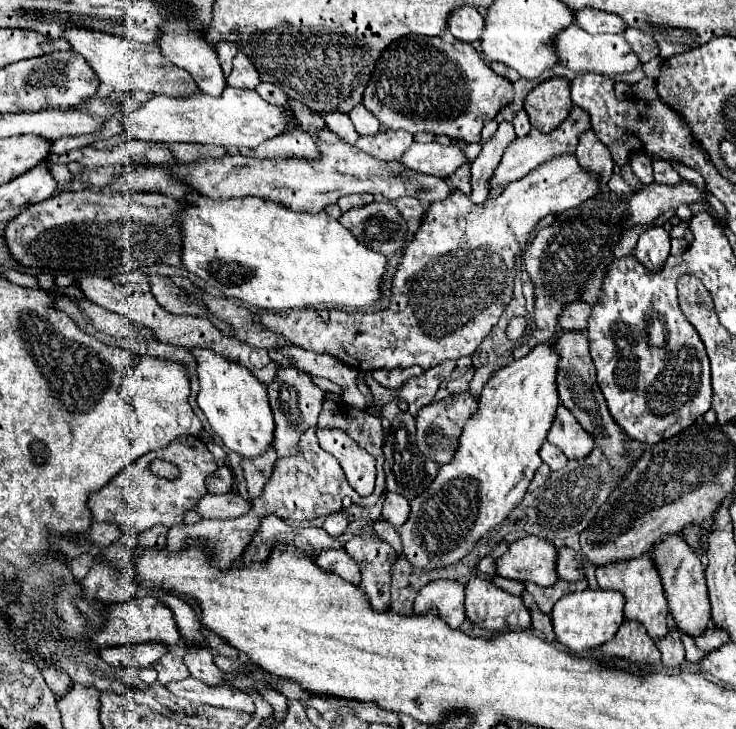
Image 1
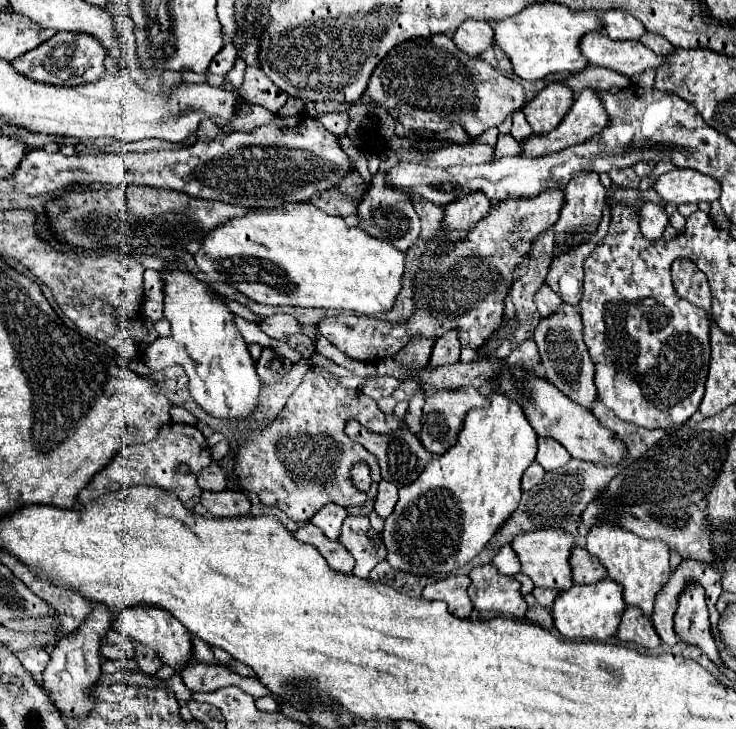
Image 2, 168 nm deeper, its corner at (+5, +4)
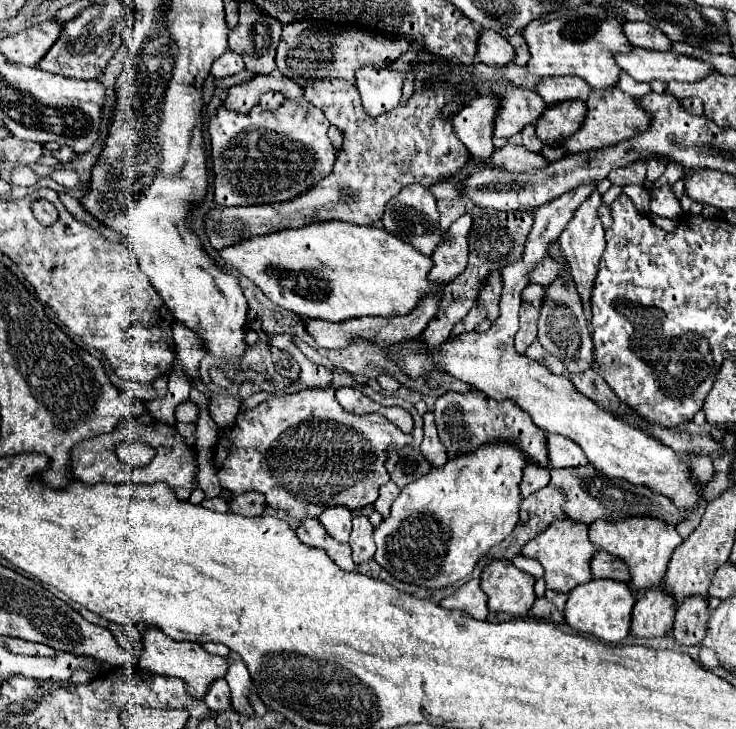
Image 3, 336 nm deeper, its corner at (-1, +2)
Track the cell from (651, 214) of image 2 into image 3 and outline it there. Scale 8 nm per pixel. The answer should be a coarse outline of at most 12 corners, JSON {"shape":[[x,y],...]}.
{"shape":[[671,187],[655,189],[651,213],[679,217],[681,205]]}

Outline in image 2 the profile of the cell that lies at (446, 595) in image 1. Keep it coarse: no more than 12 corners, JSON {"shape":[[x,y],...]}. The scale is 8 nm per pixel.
{"shape":[[451,575],[423,589],[423,599],[441,599],[467,619],[473,603],[469,575]]}

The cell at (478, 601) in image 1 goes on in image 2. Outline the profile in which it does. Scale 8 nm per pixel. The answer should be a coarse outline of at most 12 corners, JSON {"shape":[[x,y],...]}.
{"shape":[[495,565],[475,567],[469,597],[477,611],[525,617],[521,583]]}

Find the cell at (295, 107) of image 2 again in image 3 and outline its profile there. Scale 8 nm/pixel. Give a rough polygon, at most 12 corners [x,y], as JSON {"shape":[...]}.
{"shape":[[277,69],[229,87],[225,109],[248,113],[267,91],[297,99],[304,93]]}

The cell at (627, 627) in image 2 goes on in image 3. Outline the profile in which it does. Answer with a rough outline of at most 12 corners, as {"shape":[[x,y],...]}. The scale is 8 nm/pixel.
{"shape":[[663,589],[637,593],[631,635],[667,637],[675,605]]}

